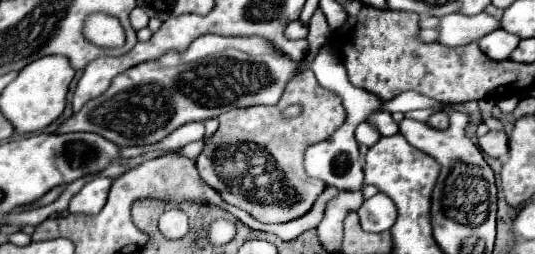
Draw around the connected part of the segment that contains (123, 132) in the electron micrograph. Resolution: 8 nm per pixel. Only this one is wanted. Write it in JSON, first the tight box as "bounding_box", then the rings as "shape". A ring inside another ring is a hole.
{"bounding_box":[57,35,299,147],"shape":[[[201,35],[187,51],[167,51],[157,61],[123,71],[103,95],[87,101],[81,111],[63,121],[57,133],[91,131],[121,147],[153,145],[181,125],[207,121],[223,115],[223,111],[275,105],[287,83],[299,73],[299,67],[299,61],[283,55],[263,37]]]}

